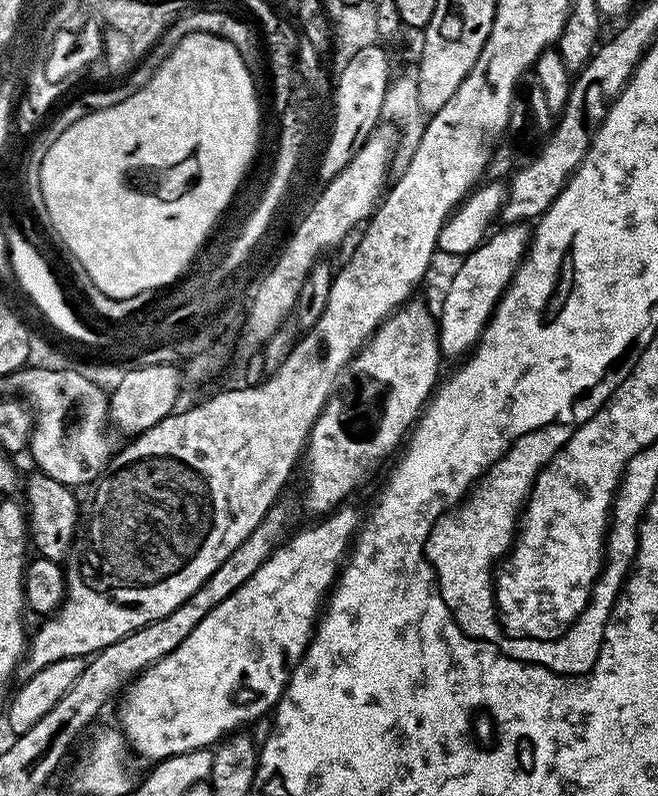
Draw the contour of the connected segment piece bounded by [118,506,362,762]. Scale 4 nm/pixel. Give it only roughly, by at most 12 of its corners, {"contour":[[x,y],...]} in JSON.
{"contour":[[362,523],[293,531],[123,689],[148,762],[275,709]]}

